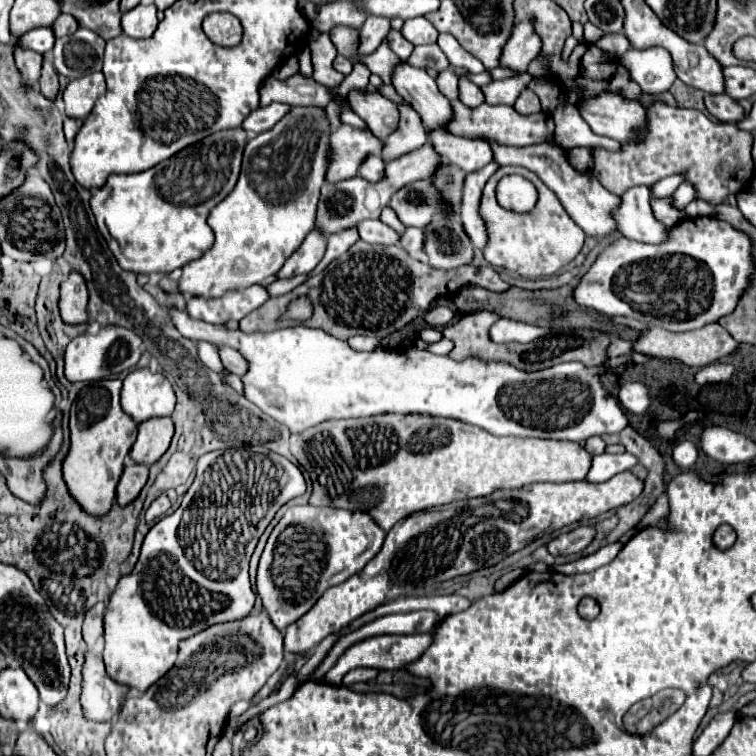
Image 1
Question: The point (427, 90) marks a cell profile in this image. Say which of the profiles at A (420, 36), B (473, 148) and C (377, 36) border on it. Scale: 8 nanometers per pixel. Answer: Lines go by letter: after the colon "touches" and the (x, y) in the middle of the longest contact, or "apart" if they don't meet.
A: apart
B: touches (437, 129)
C: apart

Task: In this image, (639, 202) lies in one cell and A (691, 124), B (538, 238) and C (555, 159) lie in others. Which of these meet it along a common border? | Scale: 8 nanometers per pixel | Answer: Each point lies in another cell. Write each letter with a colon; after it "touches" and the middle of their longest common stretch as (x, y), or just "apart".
A: touches (634, 186)
B: apart
C: touches (611, 214)

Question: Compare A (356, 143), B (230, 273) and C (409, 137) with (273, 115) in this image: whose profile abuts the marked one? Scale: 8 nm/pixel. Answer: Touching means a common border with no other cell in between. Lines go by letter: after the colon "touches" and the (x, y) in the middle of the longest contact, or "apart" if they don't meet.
A: apart
B: touches (276, 123)
C: apart

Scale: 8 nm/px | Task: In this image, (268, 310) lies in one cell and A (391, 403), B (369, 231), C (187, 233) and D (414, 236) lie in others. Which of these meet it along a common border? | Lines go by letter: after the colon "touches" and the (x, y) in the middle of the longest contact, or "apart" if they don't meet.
A: touches (325, 331)
B: touches (379, 243)
C: apart
D: touches (410, 253)

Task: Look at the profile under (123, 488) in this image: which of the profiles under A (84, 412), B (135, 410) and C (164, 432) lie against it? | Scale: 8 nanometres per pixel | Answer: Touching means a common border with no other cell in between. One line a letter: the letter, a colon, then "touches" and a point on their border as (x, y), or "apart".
A: touches (119, 478)
B: apart
C: touches (138, 462)

